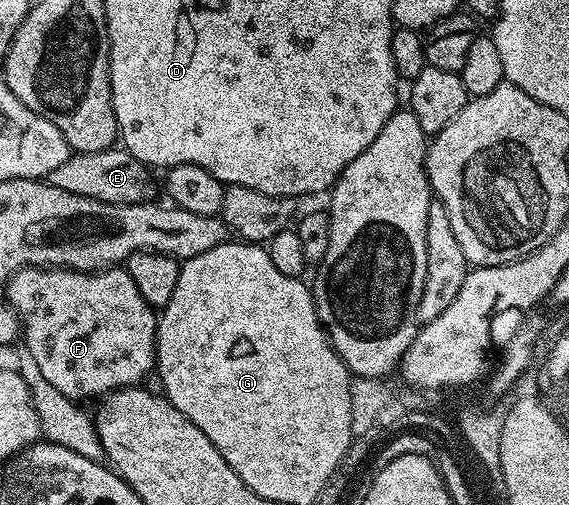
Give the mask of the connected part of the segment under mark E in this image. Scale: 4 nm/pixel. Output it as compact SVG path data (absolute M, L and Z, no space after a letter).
M113 147L94 151L93 153L73 152L54 171L50 171L46 180L61 191L70 191L74 195L86 195L90 199L98 199L102 203L115 205L143 205L151 202L156 193L152 186L149 166L144 165L134 155L130 155L123 147Z

